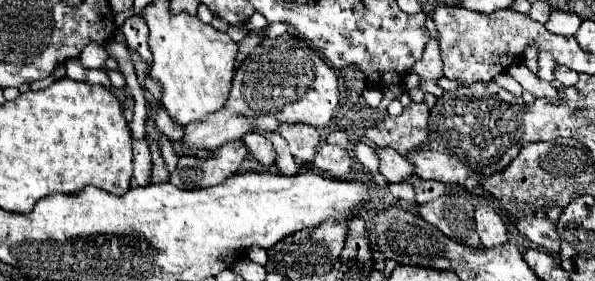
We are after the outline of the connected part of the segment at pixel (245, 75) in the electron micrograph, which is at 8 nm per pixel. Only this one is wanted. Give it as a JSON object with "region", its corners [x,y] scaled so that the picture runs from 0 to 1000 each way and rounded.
{"region":[[[486,121],[459,142],[452,135],[445,142],[445,164],[432,164],[432,178],[398,242],[385,356],[371,399],[311,448],[308,512],[314,527],[361,534],[378,505],[422,470],[422,448],[469,463],[472,441],[509,434],[529,456],[546,456],[556,434],[566,370],[570,292],[563,249],[553,242],[526,171]]]}

